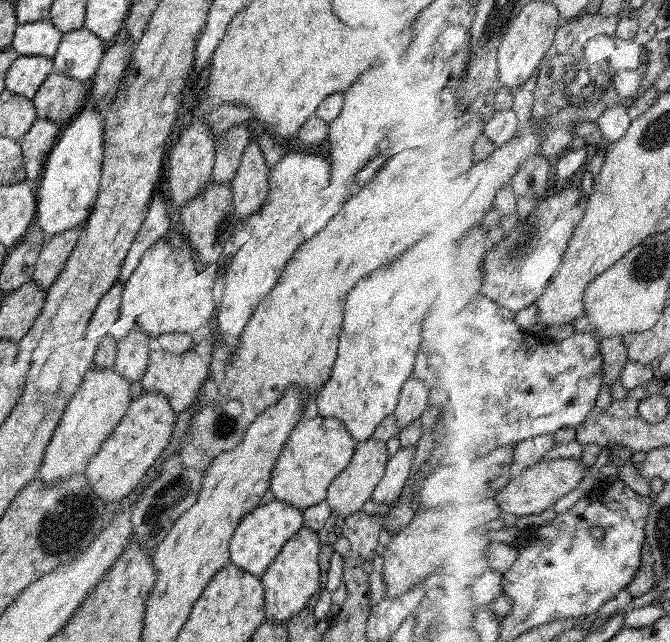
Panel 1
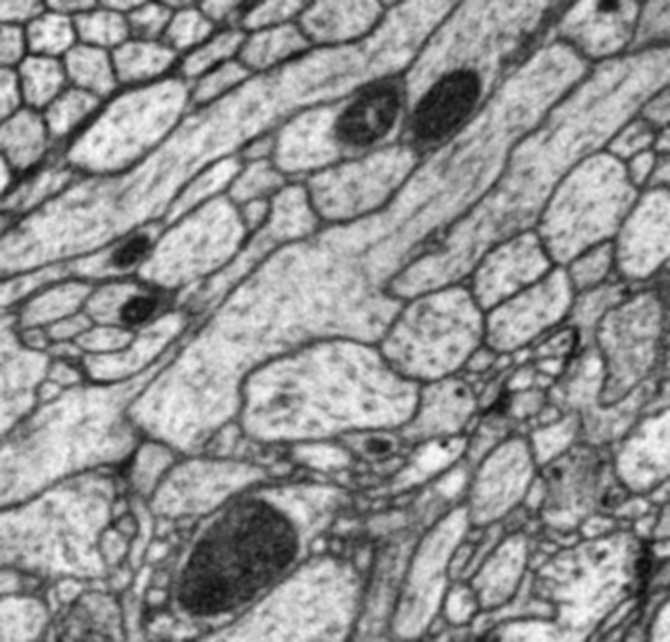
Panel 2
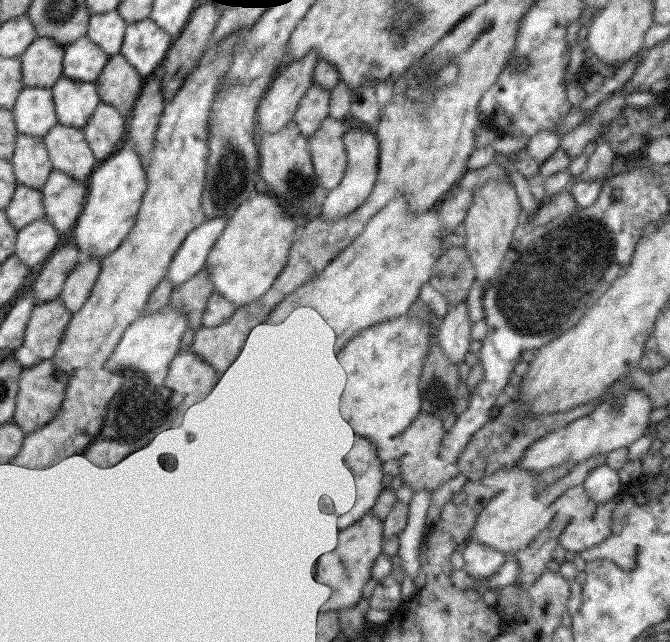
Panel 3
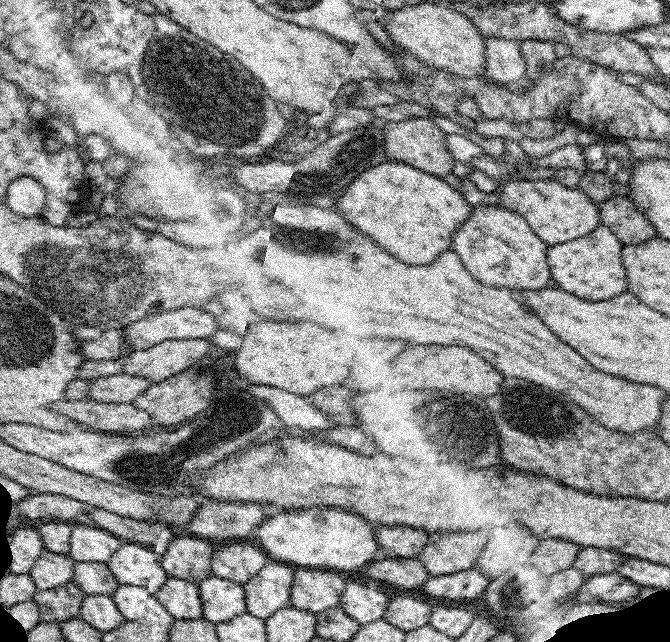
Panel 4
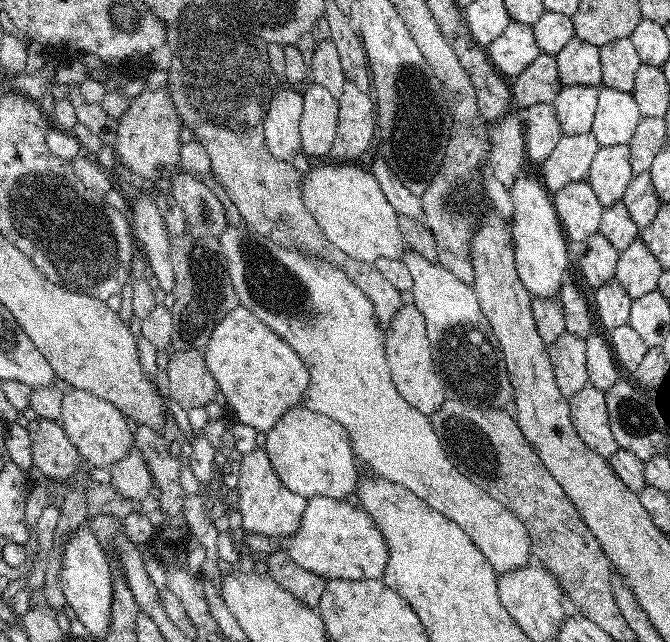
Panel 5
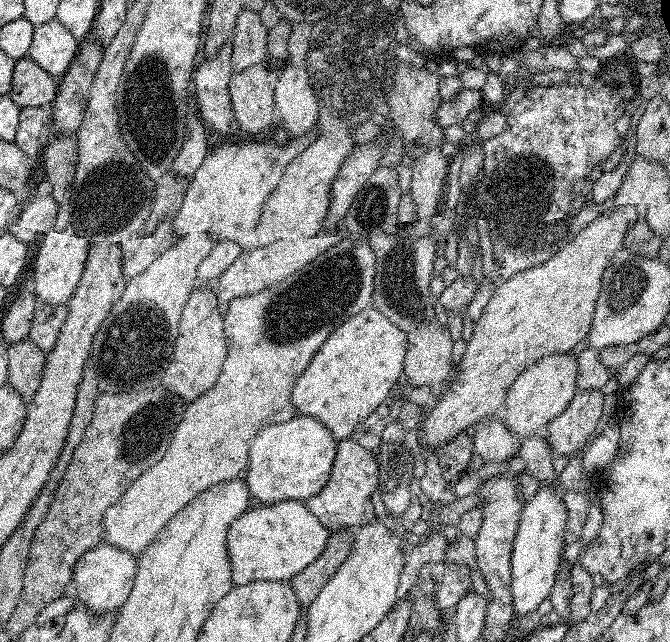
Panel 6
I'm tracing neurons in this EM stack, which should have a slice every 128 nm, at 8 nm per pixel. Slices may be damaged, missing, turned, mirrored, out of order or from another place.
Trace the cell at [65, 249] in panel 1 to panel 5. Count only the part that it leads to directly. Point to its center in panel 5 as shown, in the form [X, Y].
[548, 313]

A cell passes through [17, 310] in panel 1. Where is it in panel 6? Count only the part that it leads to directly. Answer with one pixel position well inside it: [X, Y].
[26, 361]

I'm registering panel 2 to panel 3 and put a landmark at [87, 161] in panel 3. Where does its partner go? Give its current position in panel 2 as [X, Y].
[105, 85]

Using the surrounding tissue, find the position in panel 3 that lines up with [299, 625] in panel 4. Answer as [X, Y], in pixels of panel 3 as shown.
[29, 176]

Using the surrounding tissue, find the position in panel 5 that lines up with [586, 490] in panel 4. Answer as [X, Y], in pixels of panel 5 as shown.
[577, 501]

